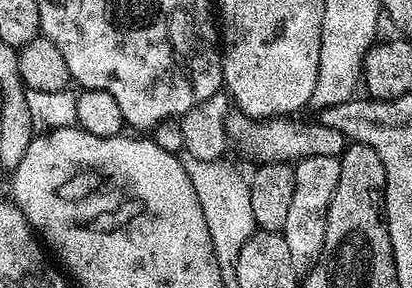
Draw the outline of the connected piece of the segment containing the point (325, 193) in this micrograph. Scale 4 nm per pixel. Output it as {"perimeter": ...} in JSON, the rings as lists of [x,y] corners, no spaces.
{"perimeter":[[[327,155],[304,157],[293,165],[295,195],[291,198],[291,207],[287,214],[283,235],[287,239],[291,263],[298,271],[308,271],[323,251],[323,235],[327,235],[327,211],[339,187],[340,170],[340,160]]]}

